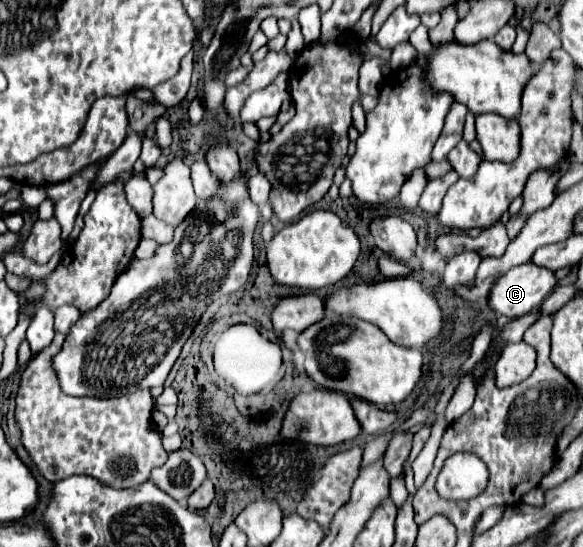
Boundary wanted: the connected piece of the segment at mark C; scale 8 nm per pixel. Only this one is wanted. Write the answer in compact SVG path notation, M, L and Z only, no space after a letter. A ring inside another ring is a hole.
M525 263L509 269L495 281L489 293L489 309L509 319L531 313L553 291L555 275L543 267Z

